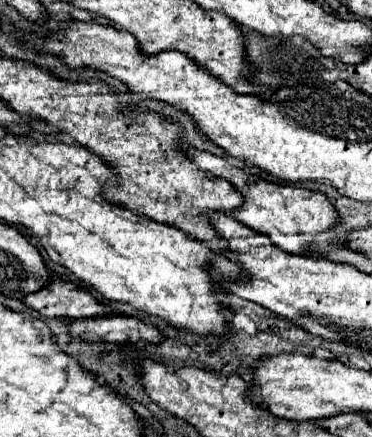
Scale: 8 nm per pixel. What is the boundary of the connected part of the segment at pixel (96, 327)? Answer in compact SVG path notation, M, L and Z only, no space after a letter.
M106 315L106 317L70 321L70 335L82 337L84 341L108 341L108 343L138 343L138 341L162 343L164 341L164 333L156 325L140 321L136 317L124 317L124 315Z

